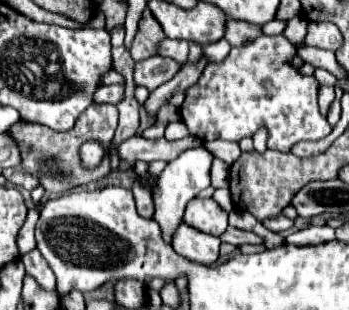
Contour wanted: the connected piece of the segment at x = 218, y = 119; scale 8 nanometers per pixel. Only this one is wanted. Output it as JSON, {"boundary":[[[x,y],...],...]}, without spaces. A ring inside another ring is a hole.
{"boundary":[[[262,35],[254,43],[246,43],[244,47],[234,47],[230,55],[220,63],[208,63],[202,71],[200,79],[186,91],[186,101],[180,107],[180,117],[190,129],[190,135],[202,141],[226,139],[240,141],[246,135],[254,135],[258,127],[266,125],[270,131],[268,147],[290,153],[294,143],[300,141],[318,141],[326,137],[332,127],[318,111],[318,89],[320,83],[312,75],[300,73],[298,67],[292,65],[296,55],[296,47],[284,35]]]}

